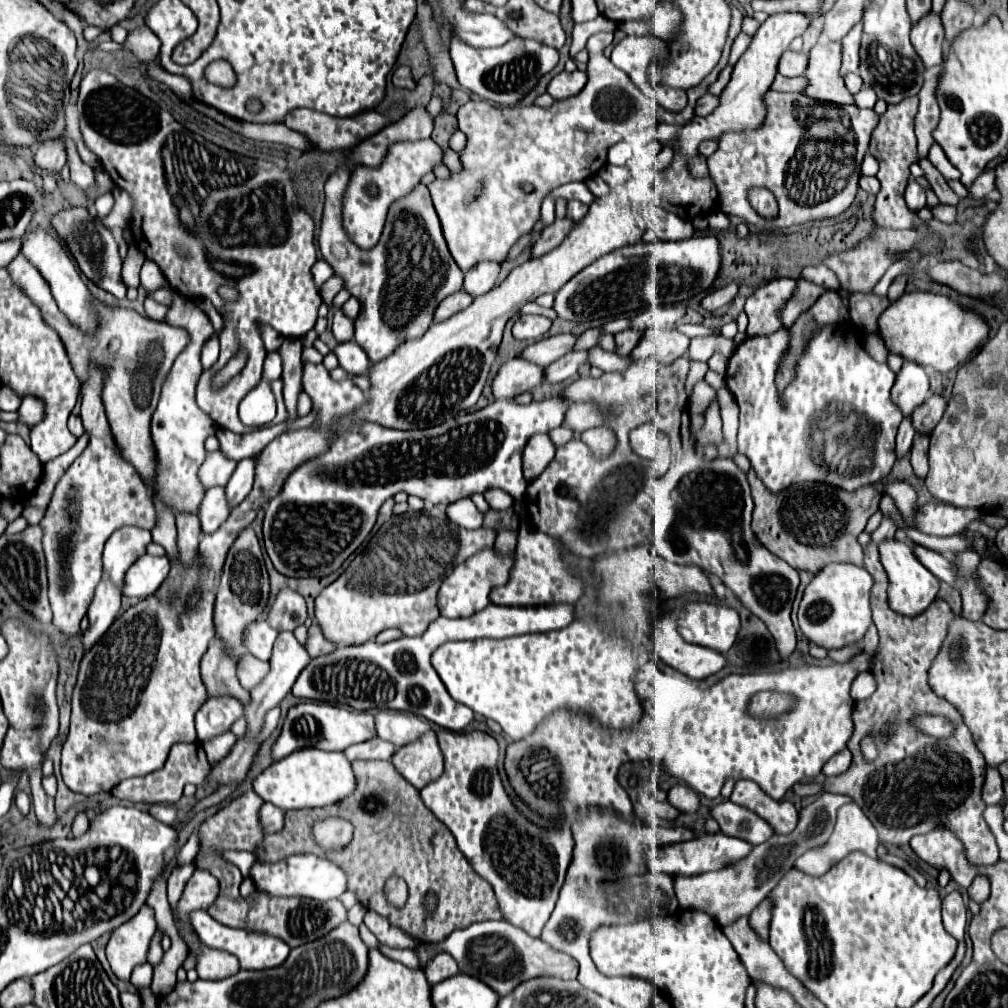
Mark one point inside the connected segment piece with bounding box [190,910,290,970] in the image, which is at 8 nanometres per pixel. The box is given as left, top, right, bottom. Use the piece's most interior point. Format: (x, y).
(254, 951)

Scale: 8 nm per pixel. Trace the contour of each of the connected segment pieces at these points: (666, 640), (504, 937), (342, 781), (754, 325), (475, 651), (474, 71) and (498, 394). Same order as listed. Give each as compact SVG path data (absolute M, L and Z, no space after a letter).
M671 611L654 624L654 660L666 662L690 678L706 678L726 666L724 654L684 641L676 627Z
M486 920L472 924L470 928L454 930L442 942L442 950L458 962L462 974L478 978L500 996L512 992L512 988L516 988L522 980L530 980L534 976L558 976L562 980L578 976L578 962L574 958L552 950L540 938L528 936L522 928L516 928L506 920Z
M318 748L296 750L290 756L272 762L256 780L254 792L280 810L298 810L298 808L316 808L336 804L354 792L354 772L342 752L324 752Z
M778 278L772 280L764 286L760 286L748 300L746 300L746 314L748 314L748 336L764 336L764 334L772 334L778 328L782 328L782 318L780 318L780 310L784 308L784 304L794 296L798 282L792 278Z
M576 620L558 632L522 634L502 640L478 638L466 642L446 642L432 652L430 662L454 700L466 704L484 718L496 720L504 734L512 740L526 738L550 712L560 708L582 710L612 728L630 728L642 716L642 704L634 692L640 656L636 650L630 650L624 638L604 630L604 626L594 620Z
M452 38L450 54L458 82L470 92L478 94L480 98L502 106L518 104L538 84L538 78L550 72L558 64L558 50L526 38L516 38L510 44L504 44L500 48L488 48L488 50L472 48L466 46L460 38Z
M514 358L500 366L492 380L492 394L494 398L516 398L538 384L542 384L542 368Z

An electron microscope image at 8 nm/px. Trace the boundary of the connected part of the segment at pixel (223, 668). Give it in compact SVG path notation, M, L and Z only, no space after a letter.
M214 638L202 656L202 680L210 692L210 696L238 696L244 704L250 700L250 694L238 684L236 678L236 662L222 648L222 640Z

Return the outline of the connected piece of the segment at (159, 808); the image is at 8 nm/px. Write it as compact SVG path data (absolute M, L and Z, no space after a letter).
M154 804L154 806L150 806L148 812L150 812L150 816L154 816L156 820L160 820L160 822L164 822L164 824L174 826L174 822L176 822L176 808L174 808L174 806Z

